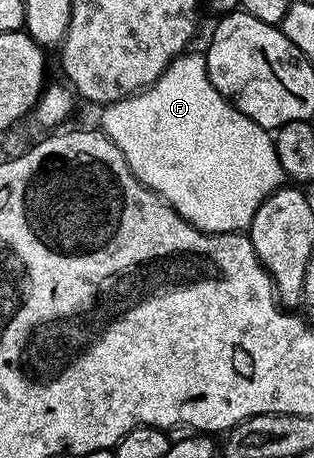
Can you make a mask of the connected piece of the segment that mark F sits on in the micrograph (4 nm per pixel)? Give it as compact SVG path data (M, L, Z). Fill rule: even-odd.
M187 52L178 55L164 73L145 90L140 90L137 94L129 94L118 102L109 103L103 110L106 111L102 114L100 129L103 134L109 136L112 144L116 144L116 148L120 148L128 168L132 168L134 175L149 190L156 192L181 218L188 220L188 224L192 224L198 230L203 230L209 234L236 234L249 231L252 216L256 216L256 208L260 208L260 204L264 204L264 200L273 190L279 189L283 185L284 175L280 168L280 160L276 160L276 148L271 131L252 120L248 120L248 116L241 114L229 98L225 98L220 92L216 92L216 88L208 76L205 57L201 53Z

